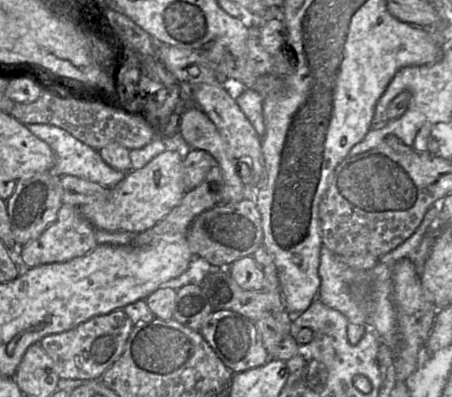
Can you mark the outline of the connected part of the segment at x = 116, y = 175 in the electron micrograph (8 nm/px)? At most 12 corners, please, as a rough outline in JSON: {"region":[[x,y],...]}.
{"region":[[26,124],[53,150],[50,170],[109,188],[125,172],[62,128]]}

